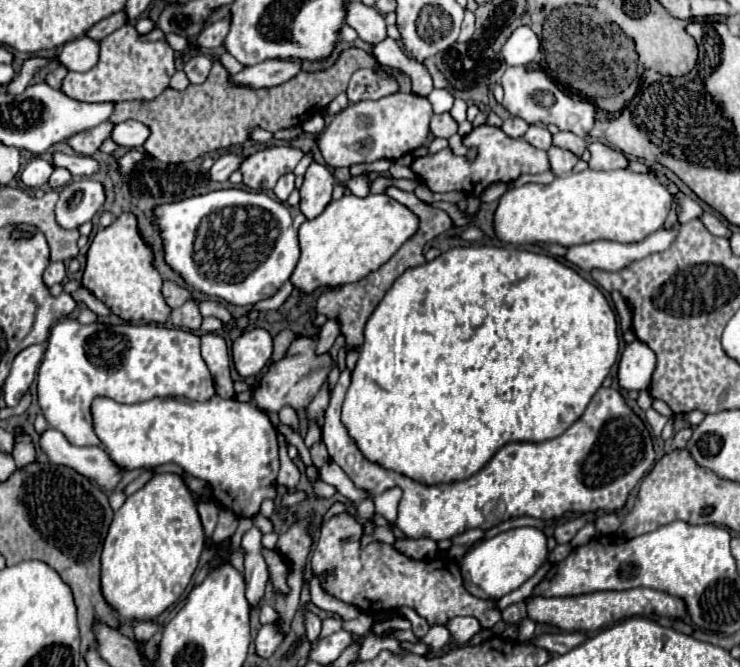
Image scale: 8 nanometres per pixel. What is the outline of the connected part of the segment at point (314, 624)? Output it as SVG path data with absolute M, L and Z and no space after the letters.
M304 613L304 625L306 625L306 637L312 643L322 631L322 621L312 613Z

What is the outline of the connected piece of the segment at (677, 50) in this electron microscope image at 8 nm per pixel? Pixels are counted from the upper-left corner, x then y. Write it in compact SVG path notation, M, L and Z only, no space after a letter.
M658 1L656 5L650 5L650 11L646 13L646 17L642 19L630 19L626 15L614 15L612 21L628 35L634 39L636 43L636 53L638 53L638 63L644 69L654 69L662 75L670 75L670 77L680 77L686 75L688 71L692 71L692 67L696 65L698 59L698 49L696 49L696 41L684 31L686 21L672 17Z

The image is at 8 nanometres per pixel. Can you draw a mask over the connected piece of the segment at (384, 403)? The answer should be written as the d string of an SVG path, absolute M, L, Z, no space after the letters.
M476 243L468 247L457 246L430 263L406 269L370 315L364 329L360 359L352 371L352 383L342 407L342 423L360 453L384 469L402 473L424 485L462 481L478 473L492 459L492 455L510 441L538 443L562 435L584 413L592 395L600 389L604 377L610 373L610 367L616 363L616 357L616 315L600 289L582 279L574 269L543 253Z

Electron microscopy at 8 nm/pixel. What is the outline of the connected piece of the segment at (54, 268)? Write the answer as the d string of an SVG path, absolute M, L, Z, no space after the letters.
M50 263L44 271L44 283L46 287L52 287L54 283L62 283L66 279L66 267L64 263Z

